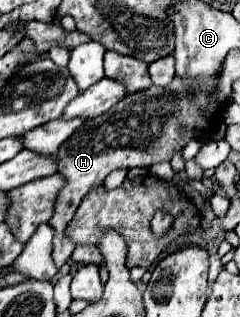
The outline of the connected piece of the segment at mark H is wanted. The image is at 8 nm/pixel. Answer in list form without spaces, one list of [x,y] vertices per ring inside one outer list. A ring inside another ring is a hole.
[[[174,77],[168,89],[150,87],[144,93],[126,95],[112,109],[108,109],[108,113],[84,121],[84,125],[70,139],[66,139],[56,151],[58,173],[64,175],[66,183],[60,189],[54,215],[48,221],[54,229],[54,253],[52,253],[54,263],[62,267],[70,259],[74,243],[66,237],[68,223],[72,221],[82,197],[92,187],[102,185],[102,181],[110,171],[120,167],[124,169],[152,167],[154,163],[170,161],[174,151],[180,151],[192,137],[204,135],[218,121],[220,117],[212,119],[202,117],[202,113],[192,105],[188,89],[184,81],[180,81],[180,77]],[[180,127],[186,127],[186,135],[180,133]]]

